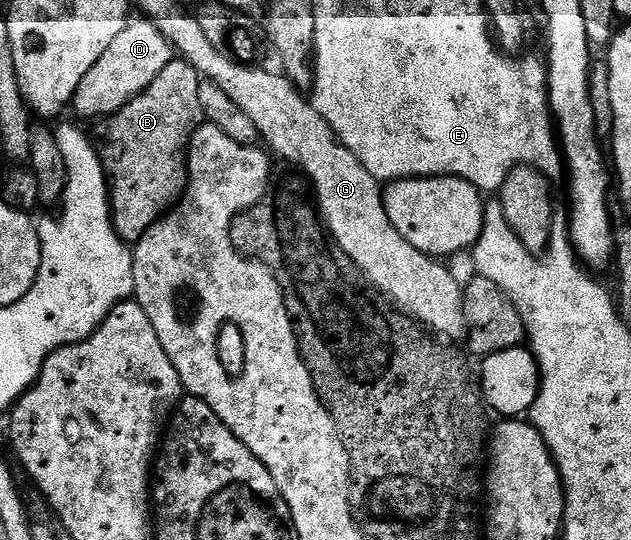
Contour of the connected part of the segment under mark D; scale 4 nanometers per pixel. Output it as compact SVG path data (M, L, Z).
M147 16L133 17L114 36L114 41L110 43L110 48L98 56L98 64L82 76L82 84L74 92L70 103L71 113L76 113L80 118L100 118L106 120L119 112L131 98L138 96L166 68L166 64L174 61L174 51L172 45L162 36L162 32L156 23Z

